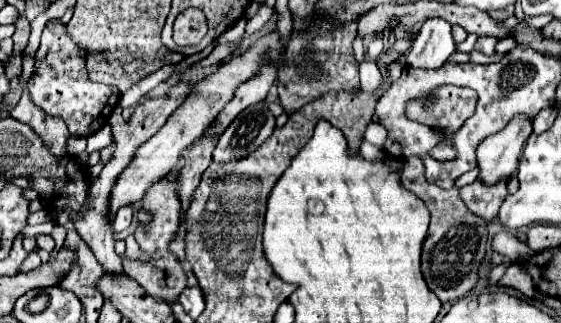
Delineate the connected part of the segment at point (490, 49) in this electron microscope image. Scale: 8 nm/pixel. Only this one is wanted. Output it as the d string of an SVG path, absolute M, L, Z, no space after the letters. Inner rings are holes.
M480 37L474 49L476 49L476 51L480 51L480 53L484 53L484 55L496 55L496 43L498 43L498 41L500 41L500 39Z

